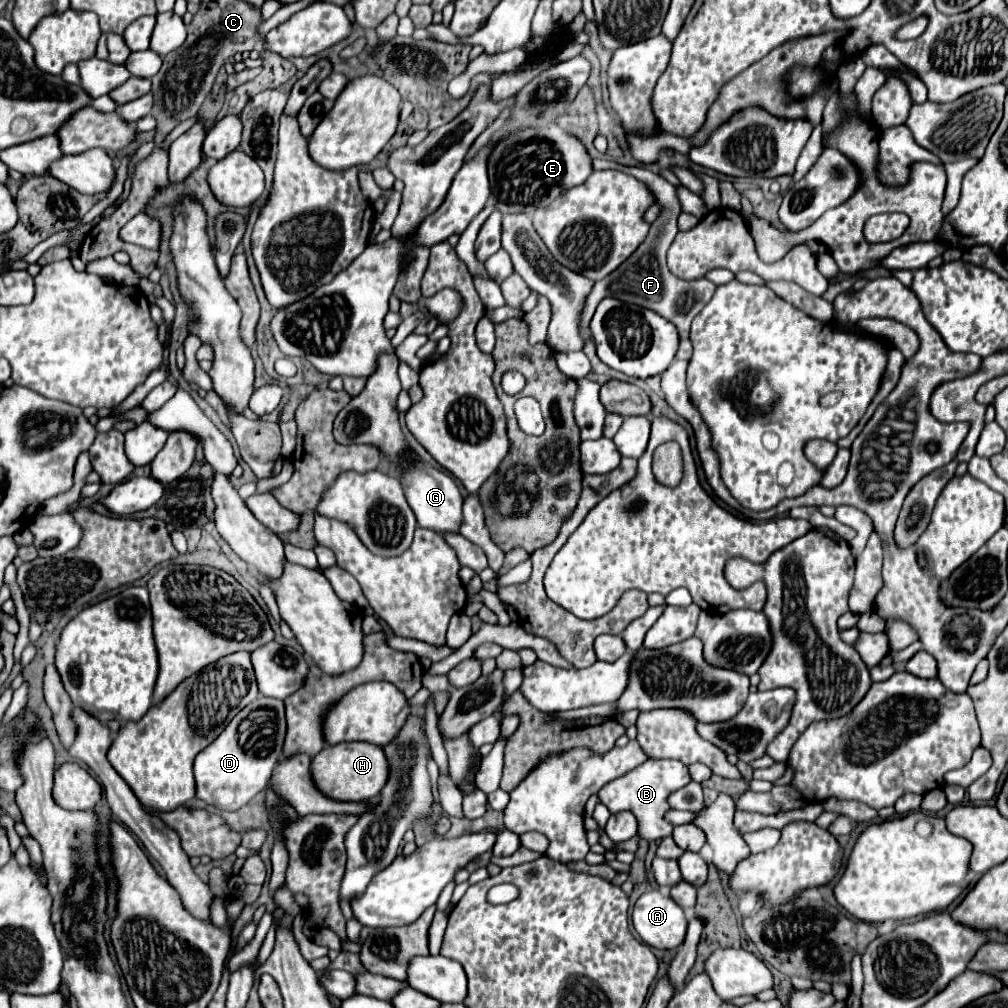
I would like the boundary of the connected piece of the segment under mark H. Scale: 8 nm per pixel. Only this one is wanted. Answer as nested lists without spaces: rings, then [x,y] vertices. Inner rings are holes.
[[[341,742],[337,746],[325,746],[311,760],[313,784],[321,788],[321,794],[339,802],[363,802],[377,796],[387,782],[387,760],[381,746],[369,742]]]

